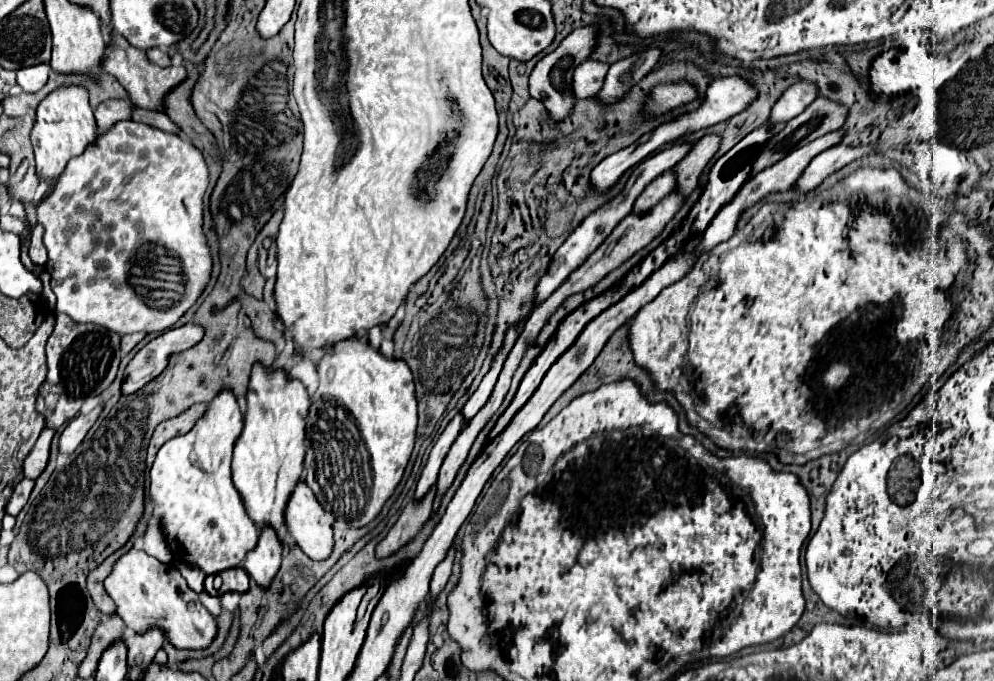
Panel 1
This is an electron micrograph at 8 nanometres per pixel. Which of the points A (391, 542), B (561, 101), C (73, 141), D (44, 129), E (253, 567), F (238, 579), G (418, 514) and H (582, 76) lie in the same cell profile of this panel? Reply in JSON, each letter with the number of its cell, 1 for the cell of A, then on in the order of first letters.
{"A":1,"B":2,"C":3,"D":3,"E":4,"F":5,"G":1,"H":6}

